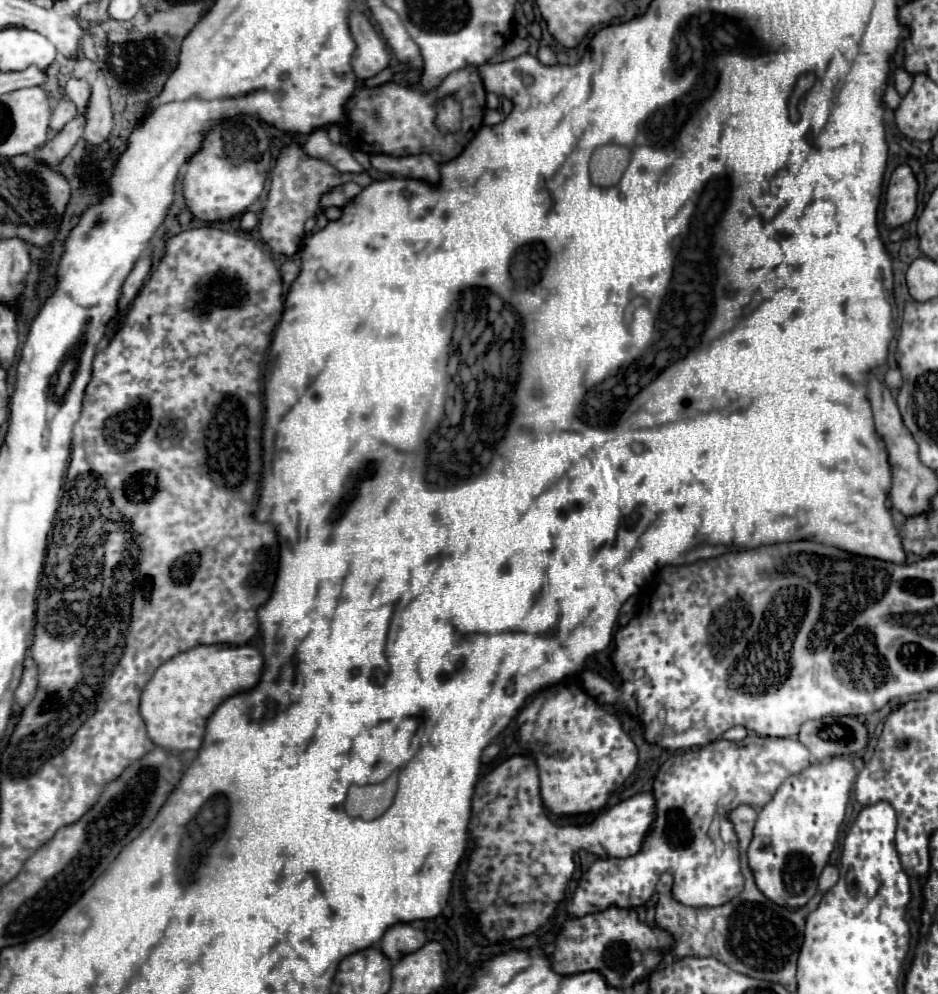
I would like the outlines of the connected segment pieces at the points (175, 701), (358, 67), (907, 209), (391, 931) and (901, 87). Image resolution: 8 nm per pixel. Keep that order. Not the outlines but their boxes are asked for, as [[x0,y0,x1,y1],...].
[[140,646,262,750],[348,12,390,80],[884,166,918,226],[380,924,426,962],[894,70,912,96]]

